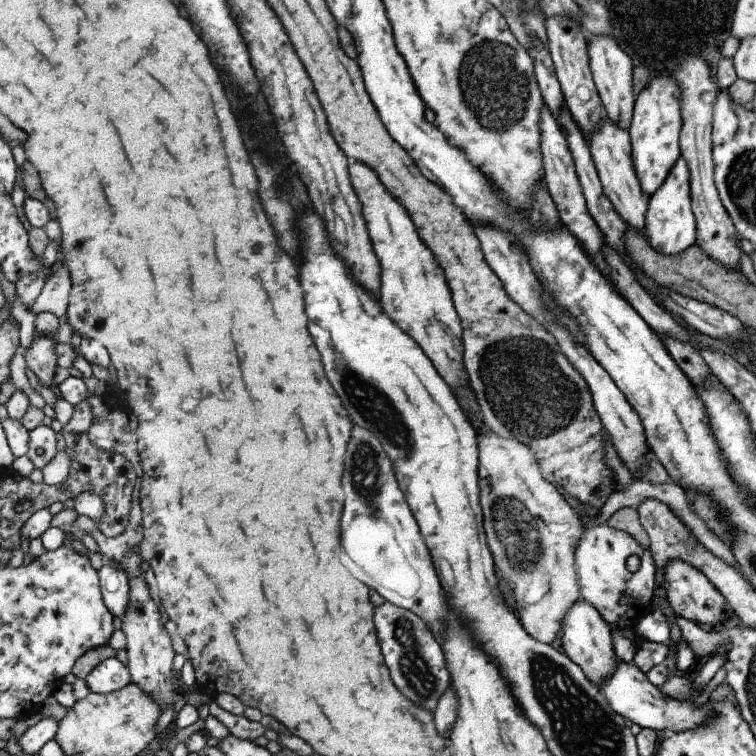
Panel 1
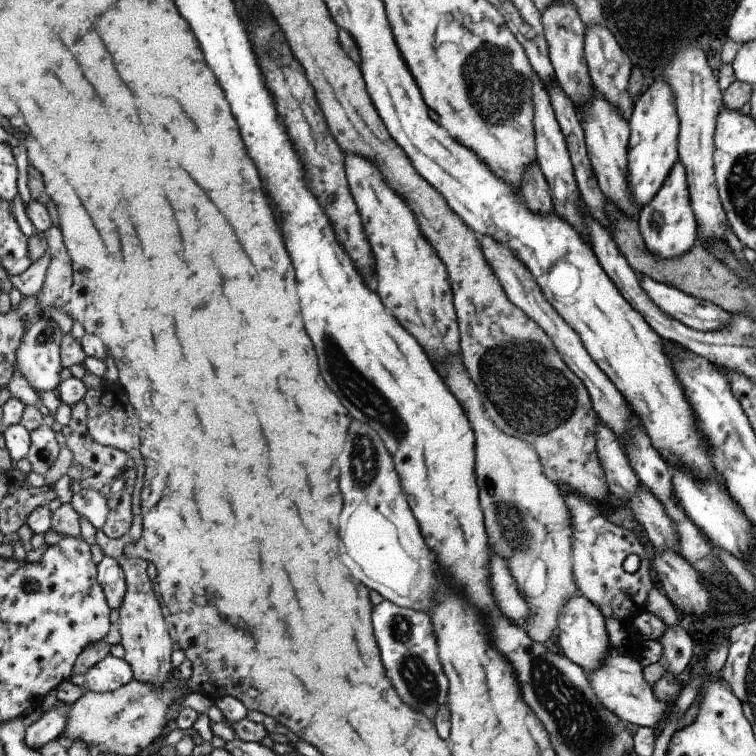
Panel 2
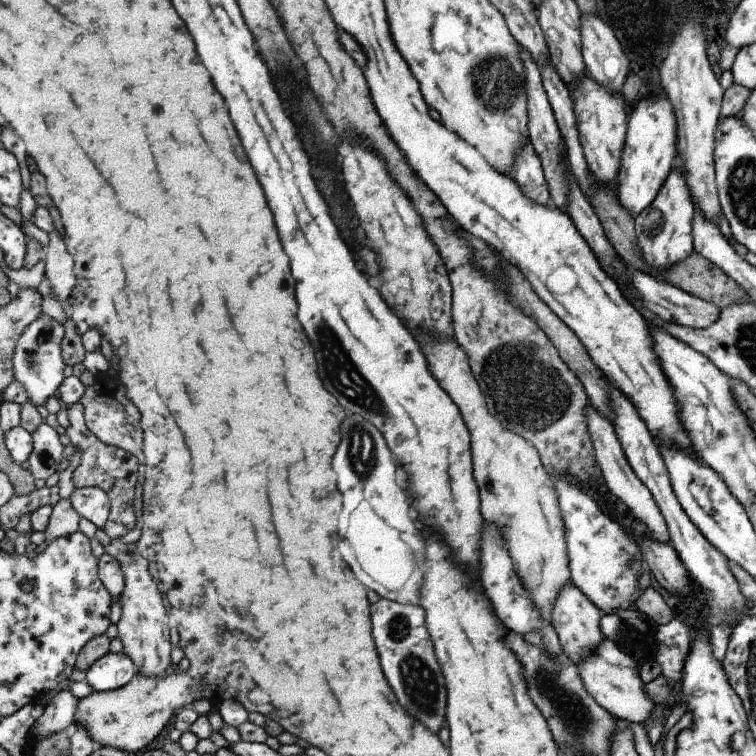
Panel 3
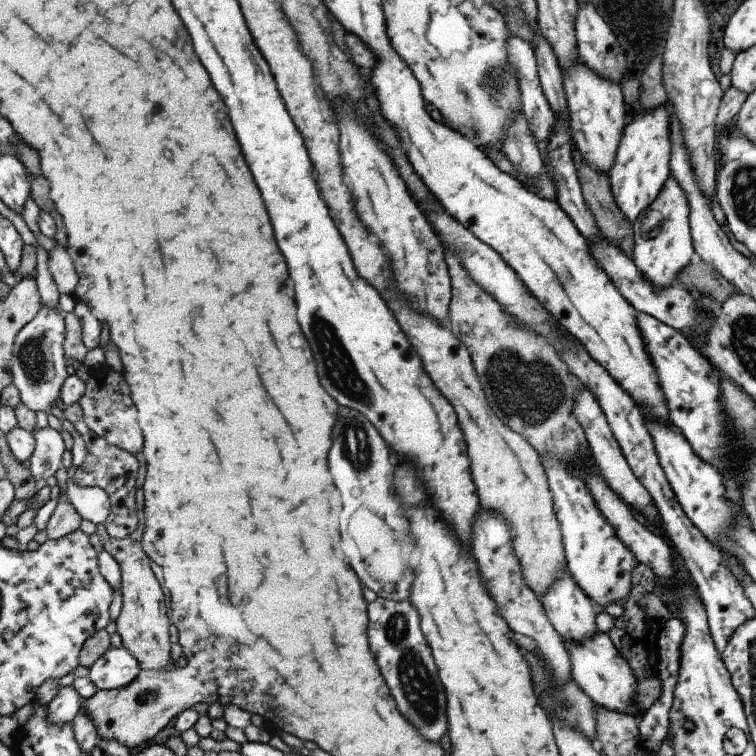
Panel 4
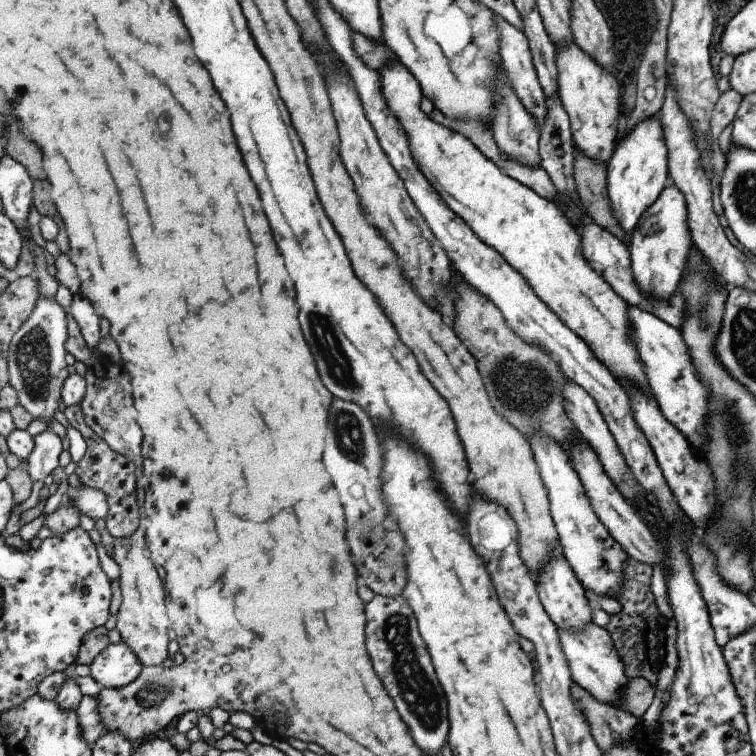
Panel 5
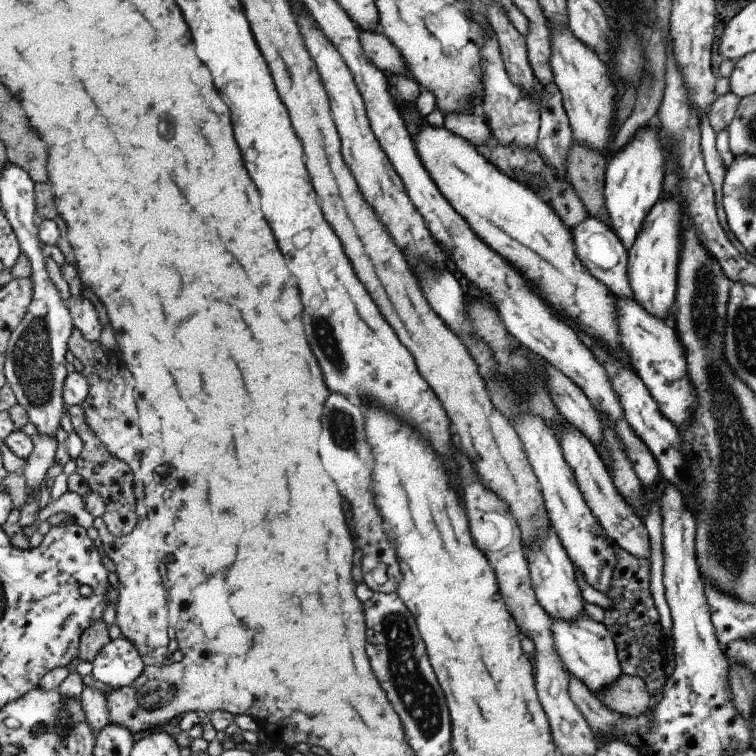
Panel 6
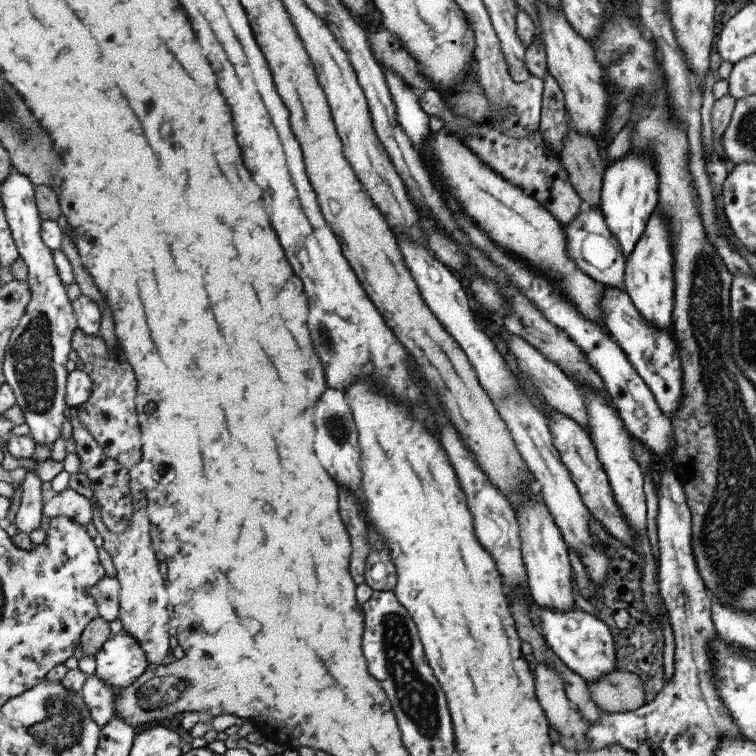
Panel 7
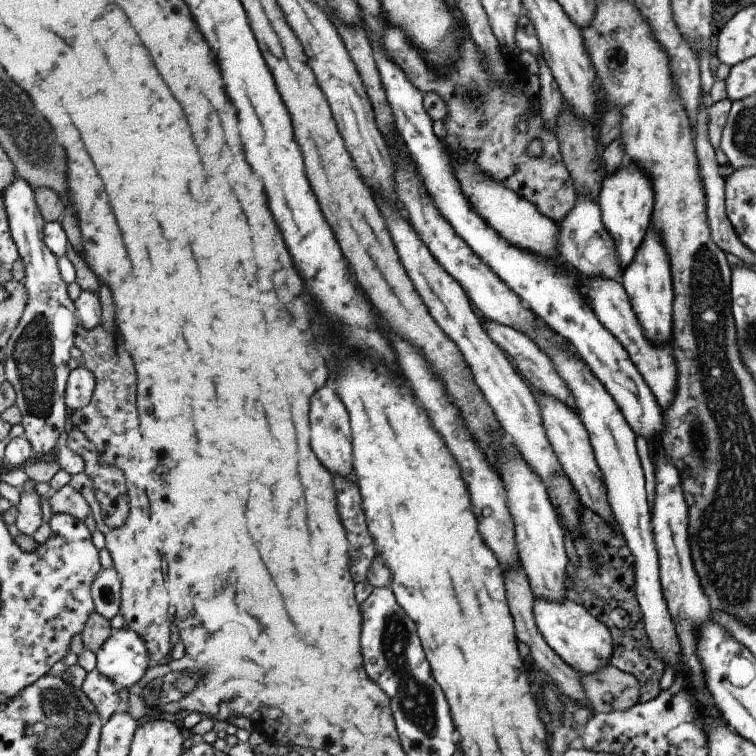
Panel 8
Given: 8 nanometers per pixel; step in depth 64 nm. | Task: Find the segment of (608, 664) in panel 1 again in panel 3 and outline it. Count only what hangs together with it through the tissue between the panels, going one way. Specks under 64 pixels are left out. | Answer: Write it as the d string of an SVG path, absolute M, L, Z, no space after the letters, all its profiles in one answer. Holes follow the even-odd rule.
M567 586L561 590L559 598L555 600L555 608L551 612L551 626L553 626L553 632L557 632L559 636L559 644L561 644L561 650L565 652L565 656L573 662L573 664L581 664L585 662L593 652L595 648L605 640L605 636L601 634L599 630L599 620L603 618L601 610L575 586Z

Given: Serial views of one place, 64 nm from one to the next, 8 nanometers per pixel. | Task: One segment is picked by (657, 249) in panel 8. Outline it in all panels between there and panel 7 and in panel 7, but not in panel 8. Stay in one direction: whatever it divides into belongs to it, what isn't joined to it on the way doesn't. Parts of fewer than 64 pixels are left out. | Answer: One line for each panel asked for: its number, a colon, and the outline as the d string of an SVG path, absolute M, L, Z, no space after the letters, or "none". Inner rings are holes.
7: M655 208L645 224L641 238L637 240L631 256L625 260L625 274L623 274L623 292L639 312L639 316L659 330L671 330L671 314L675 302L675 282L673 282L673 254L669 244L669 228L667 220Z

